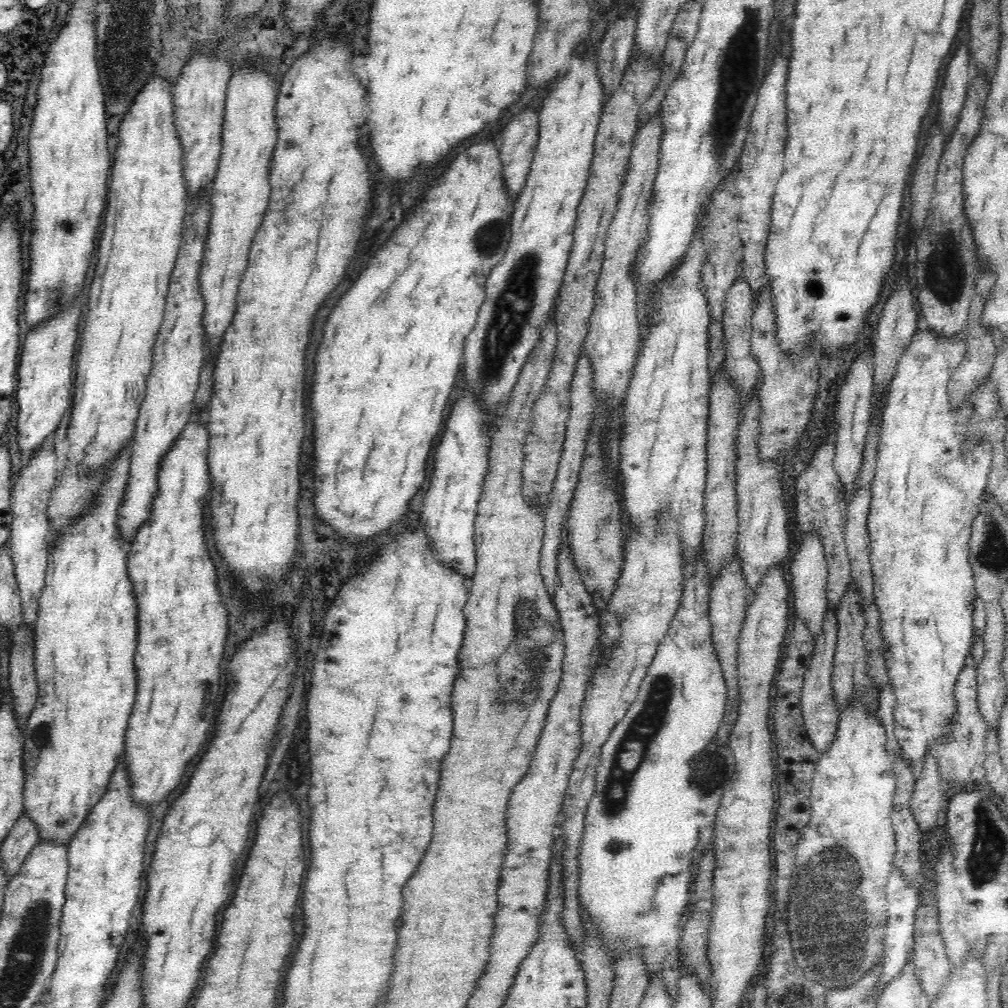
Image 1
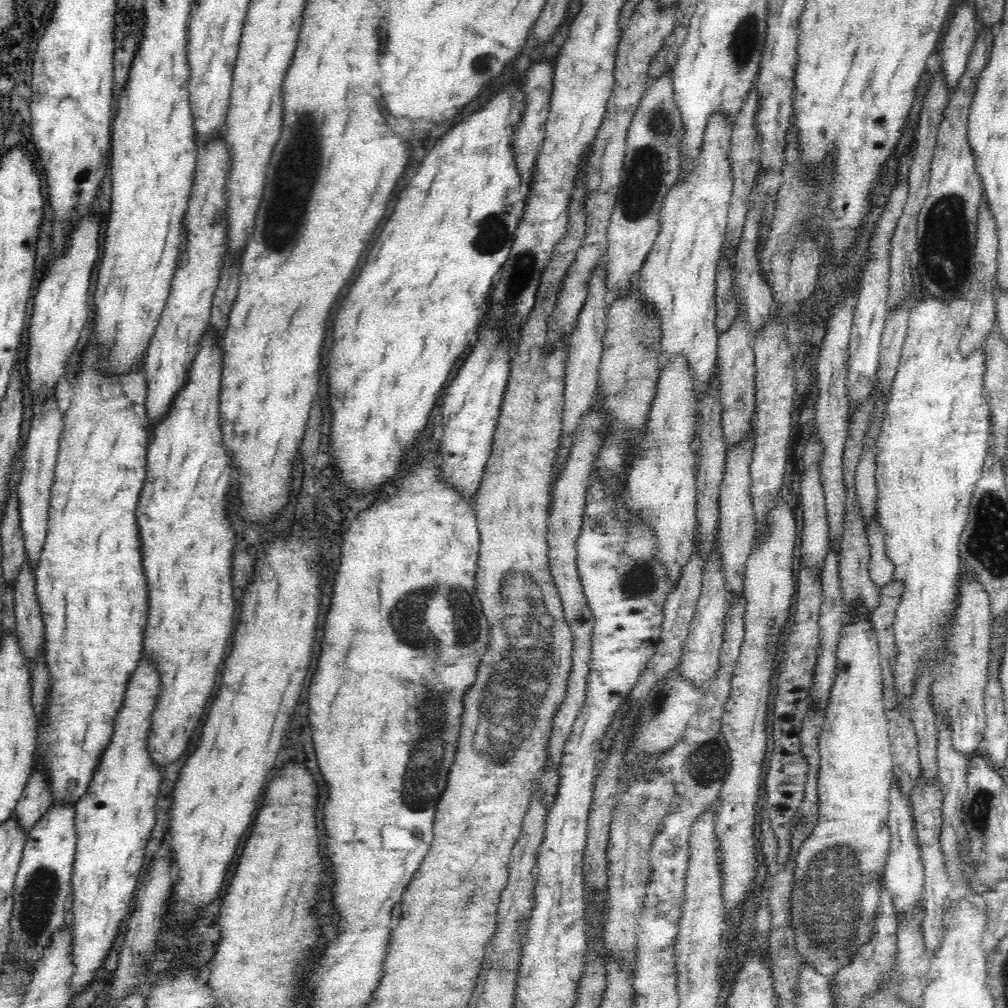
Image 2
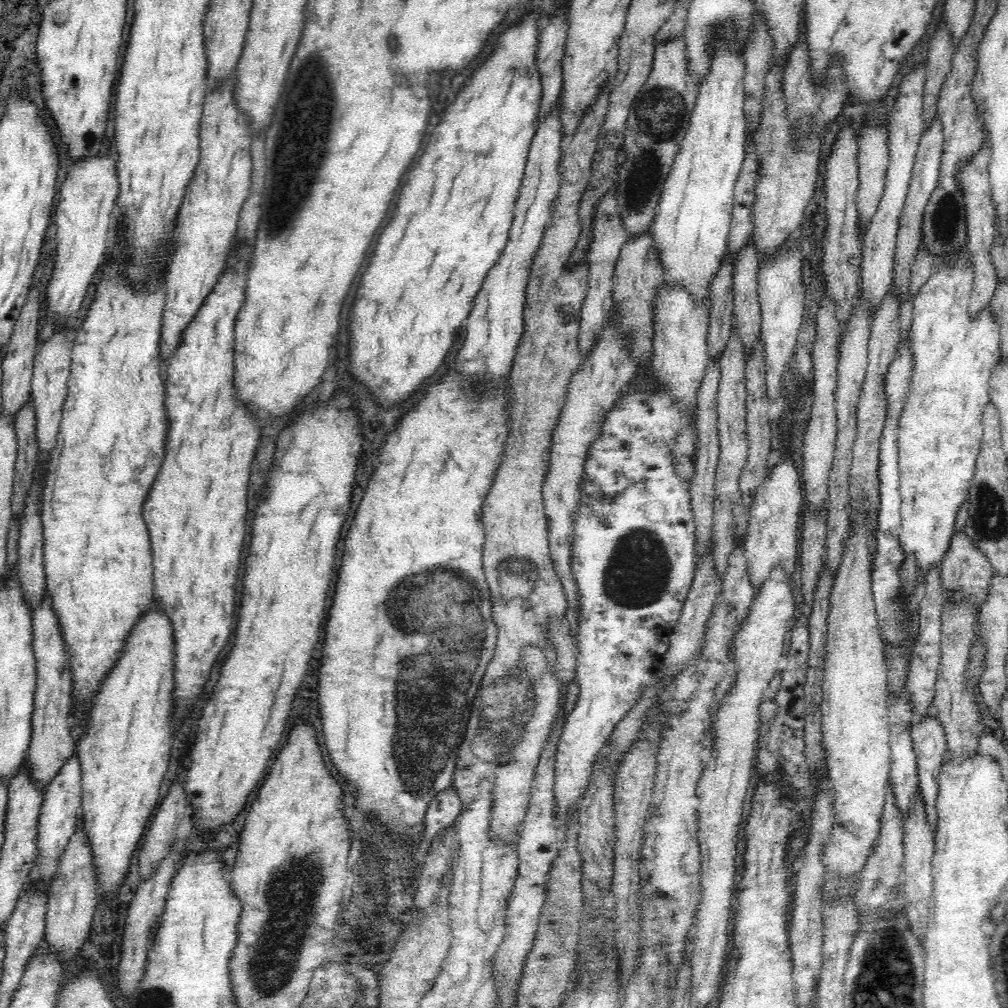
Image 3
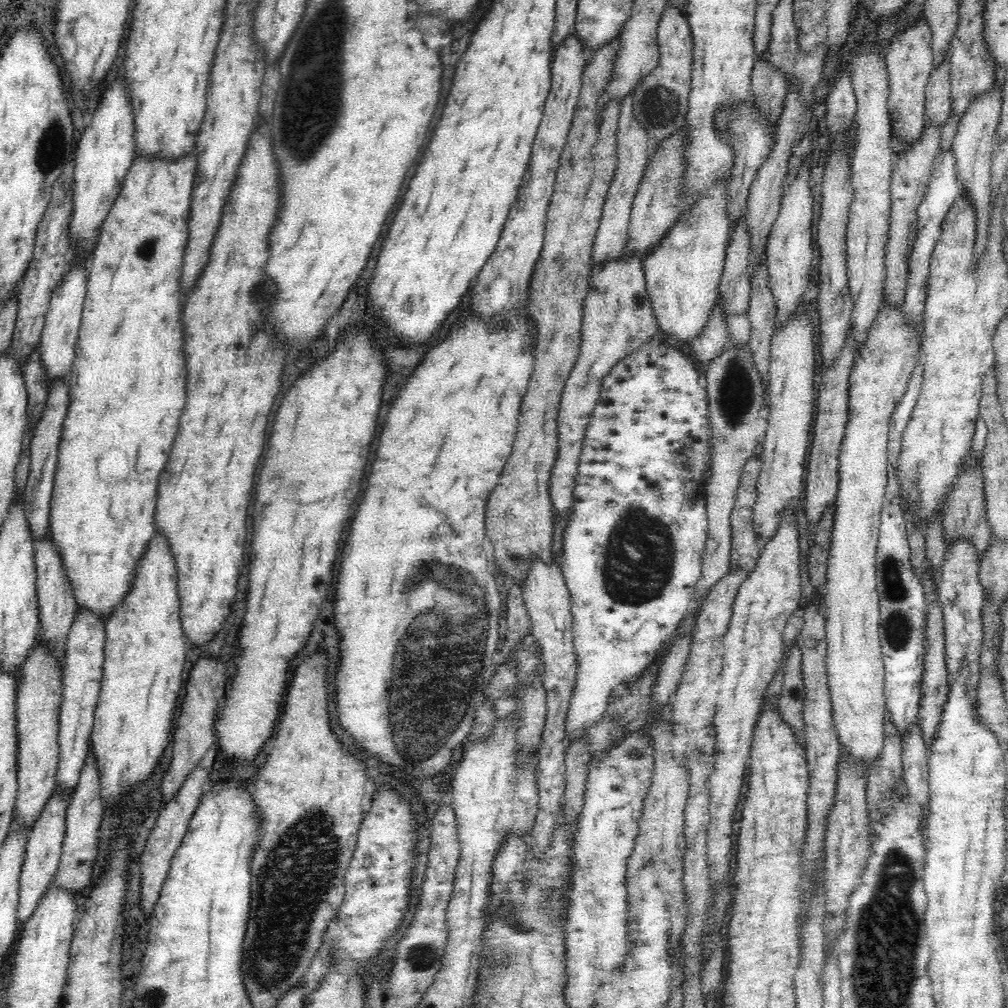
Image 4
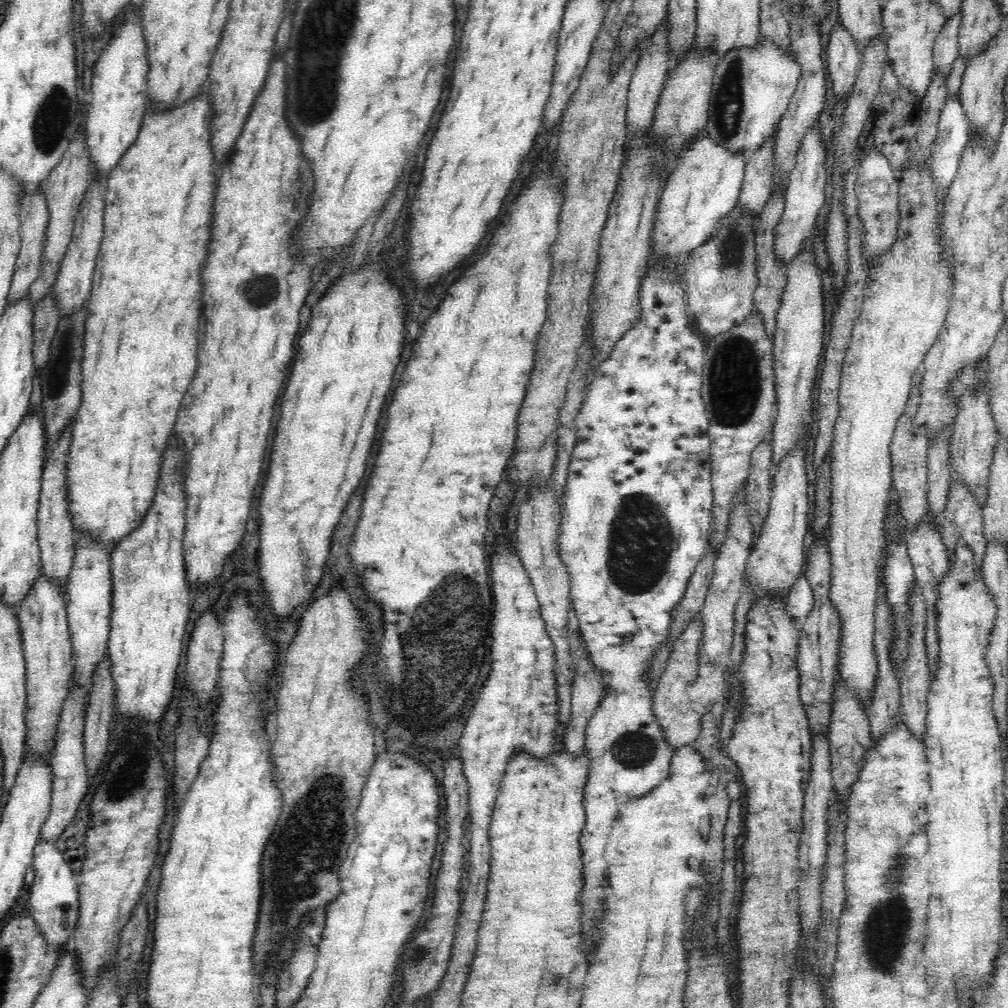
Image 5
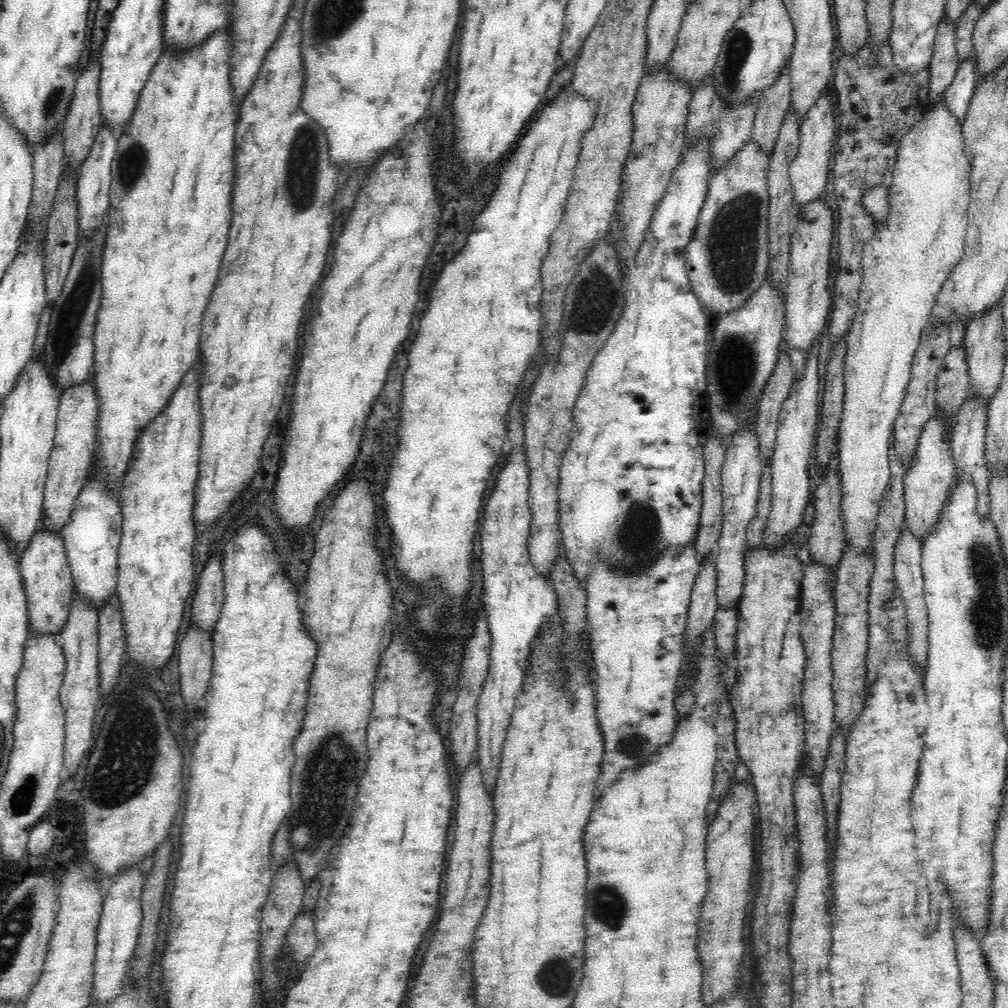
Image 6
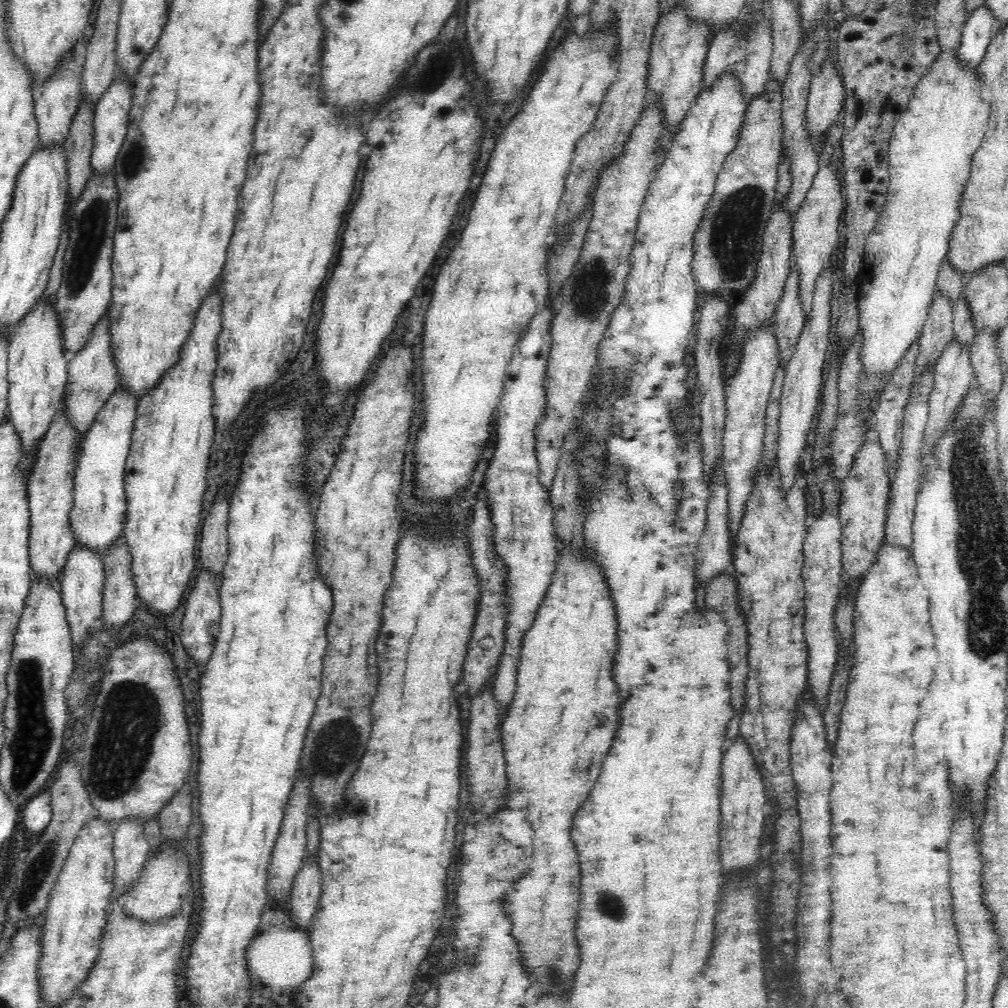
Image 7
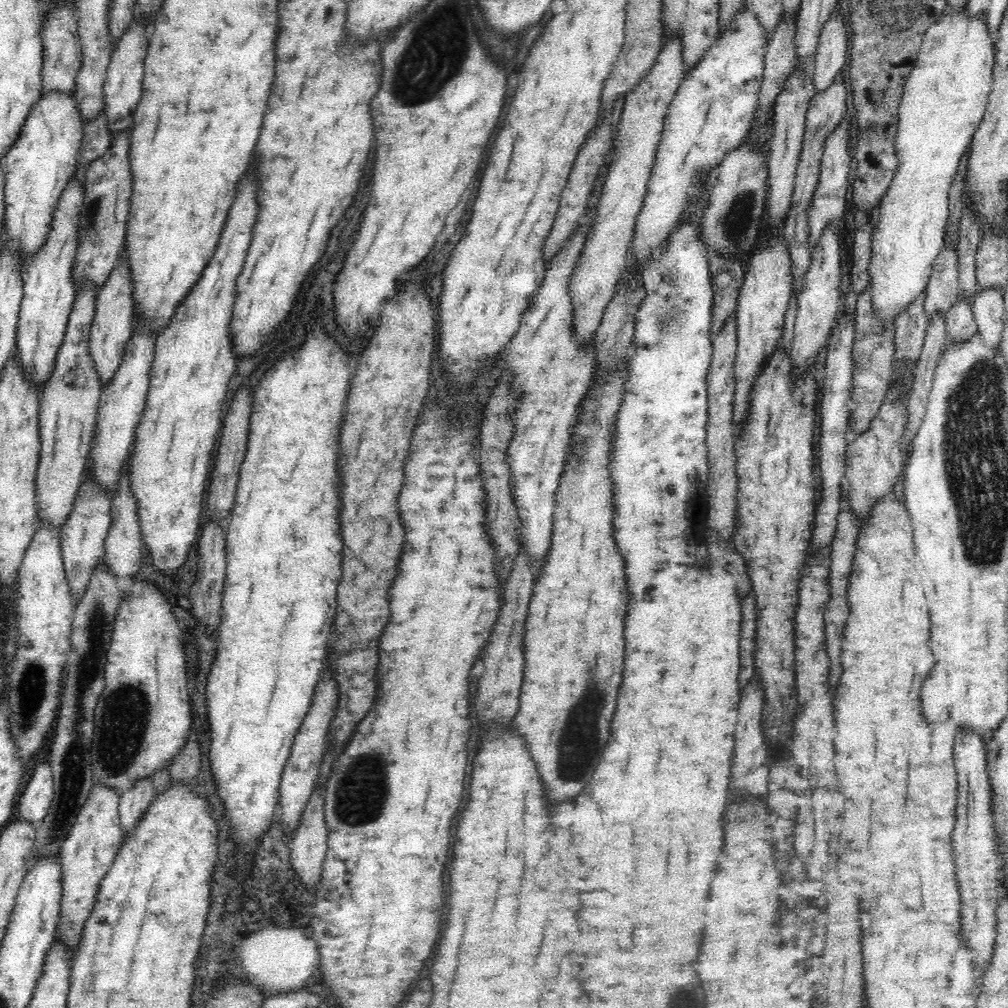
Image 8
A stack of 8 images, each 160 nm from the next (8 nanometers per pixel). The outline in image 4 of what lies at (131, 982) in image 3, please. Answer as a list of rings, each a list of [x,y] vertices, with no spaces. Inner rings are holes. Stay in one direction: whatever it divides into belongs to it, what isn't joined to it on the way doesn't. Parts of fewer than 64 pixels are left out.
[[[200,763],[194,765],[186,780],[183,780],[178,792],[171,796],[171,799],[167,802],[168,804],[160,811],[156,826],[152,830],[152,834],[149,834],[150,838],[147,838],[145,842],[141,854],[142,858],[140,858],[140,866],[142,866],[142,908],[144,908],[146,916],[150,916],[150,912],[153,911],[156,901],[159,899],[163,882],[166,880],[168,869],[171,867],[171,860],[176,849],[182,844],[184,835],[187,834],[188,821],[194,816],[208,783],[208,770],[202,767]]]

